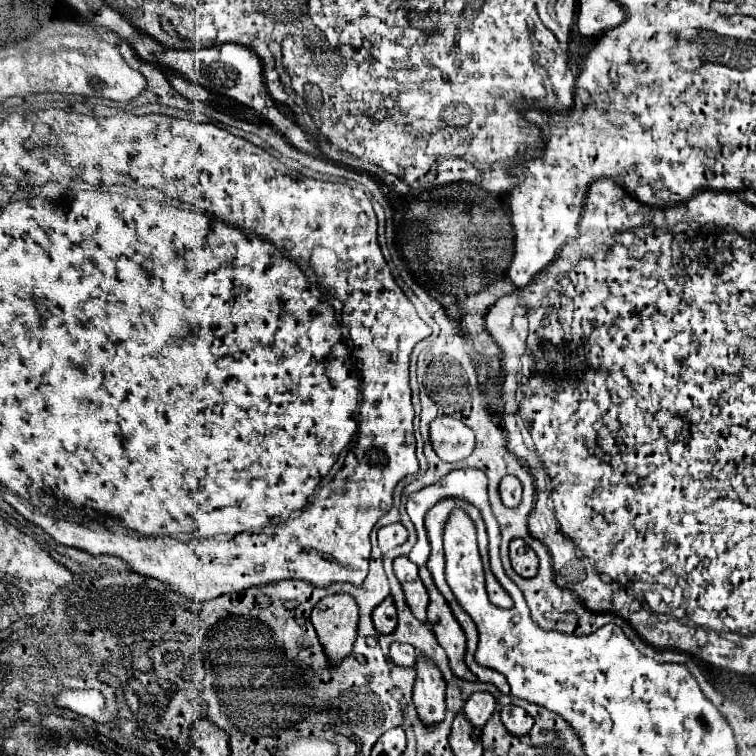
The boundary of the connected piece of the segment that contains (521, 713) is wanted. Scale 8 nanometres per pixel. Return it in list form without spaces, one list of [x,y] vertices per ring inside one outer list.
[[[505,705],[501,709],[501,721],[507,727],[507,731],[517,735],[517,737],[527,735],[531,731],[533,723],[535,723],[533,717],[525,709],[521,709],[517,705]]]

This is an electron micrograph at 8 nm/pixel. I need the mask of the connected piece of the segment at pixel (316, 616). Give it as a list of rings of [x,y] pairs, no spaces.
[[[347,593],[323,597],[311,613],[311,623],[331,661],[347,657],[355,643],[359,607]]]

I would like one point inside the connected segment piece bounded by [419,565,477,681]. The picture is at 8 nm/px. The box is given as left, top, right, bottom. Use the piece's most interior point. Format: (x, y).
(449, 634)

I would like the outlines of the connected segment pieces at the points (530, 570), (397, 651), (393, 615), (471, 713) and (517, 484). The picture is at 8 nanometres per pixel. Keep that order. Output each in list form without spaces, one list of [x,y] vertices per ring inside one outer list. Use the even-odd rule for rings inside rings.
[[[517,537],[517,539],[511,541],[509,557],[511,557],[513,569],[515,569],[521,577],[533,577],[533,575],[537,575],[539,559],[537,559],[535,551],[533,551],[523,539]]]
[[[393,643],[389,655],[391,655],[391,661],[395,665],[401,665],[401,667],[413,667],[415,665],[415,649],[413,649],[413,645]]]
[[[387,597],[381,605],[373,609],[373,623],[379,633],[391,633],[397,627],[397,611],[393,597]]]
[[[479,691],[479,693],[473,693],[465,705],[463,705],[463,713],[467,715],[467,719],[475,725],[475,727],[483,727],[487,723],[487,719],[491,717],[491,713],[495,711],[495,697],[491,693],[485,693],[485,691]]]
[[[505,475],[501,479],[501,501],[507,505],[507,507],[517,507],[521,503],[521,481],[513,475]]]

